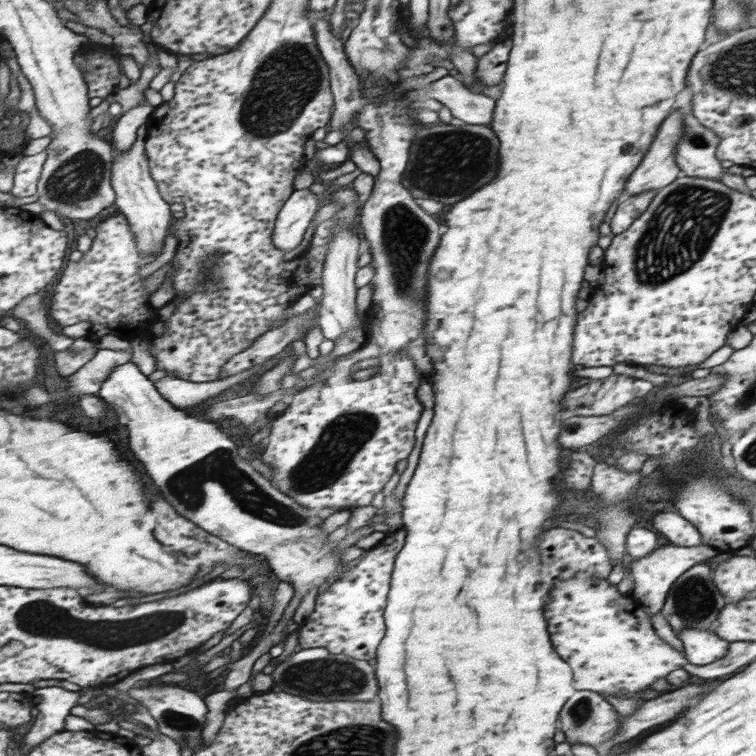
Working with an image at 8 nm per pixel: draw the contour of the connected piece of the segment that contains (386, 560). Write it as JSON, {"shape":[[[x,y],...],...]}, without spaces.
{"shape":[[[403,526],[385,534],[374,547],[355,559],[355,566],[345,571],[339,579],[318,593],[313,611],[298,627],[297,641],[302,650],[325,648],[329,654],[343,654],[353,660],[371,661],[385,634],[383,611],[389,590],[390,574],[395,555],[403,546],[406,535]]]}

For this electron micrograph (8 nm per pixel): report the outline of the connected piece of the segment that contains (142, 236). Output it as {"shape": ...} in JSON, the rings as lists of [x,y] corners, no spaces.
{"shape":[[[144,126],[140,132],[141,137],[135,140],[131,150],[127,150],[125,155],[115,153],[112,181],[118,196],[119,210],[127,216],[135,241],[139,244],[139,252],[159,256],[165,248],[165,238],[169,233],[172,211],[171,206],[162,198],[157,182],[150,172],[146,148],[148,134],[149,126]]]}

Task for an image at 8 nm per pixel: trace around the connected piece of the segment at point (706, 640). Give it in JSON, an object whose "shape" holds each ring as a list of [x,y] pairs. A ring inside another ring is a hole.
{"shape":[[[679,630],[675,632],[683,642],[683,654],[687,662],[691,664],[709,664],[717,658],[721,658],[727,650],[727,642],[719,640],[711,632],[699,632],[699,630]]]}

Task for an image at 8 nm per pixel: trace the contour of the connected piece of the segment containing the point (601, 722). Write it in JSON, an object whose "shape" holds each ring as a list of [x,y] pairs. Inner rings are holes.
{"shape":[[[578,690],[566,701],[559,722],[567,744],[577,742],[594,748],[611,738],[617,714],[599,693]]]}

